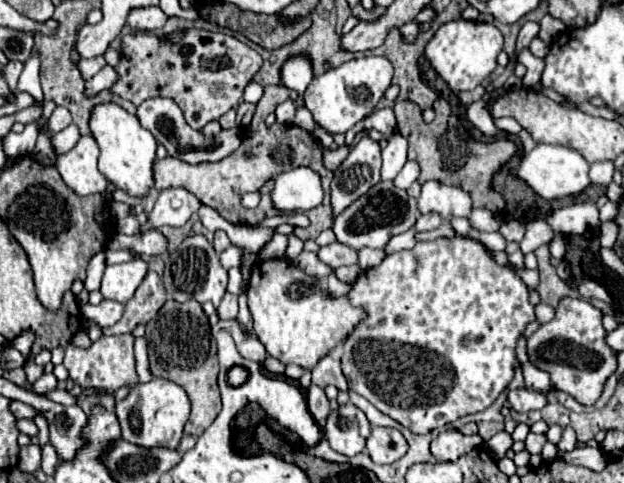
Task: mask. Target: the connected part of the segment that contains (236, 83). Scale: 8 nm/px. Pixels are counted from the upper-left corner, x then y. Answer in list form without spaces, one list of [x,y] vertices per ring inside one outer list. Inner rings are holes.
[[[191,28],[185,32],[183,40],[177,44],[163,44],[157,36],[149,34],[127,34],[123,38],[121,48],[121,62],[115,68],[119,74],[119,80],[113,84],[111,92],[119,94],[125,100],[131,100],[135,106],[139,106],[147,98],[165,96],[177,102],[177,106],[183,110],[187,124],[195,130],[203,128],[211,120],[219,120],[227,110],[237,108],[243,96],[245,86],[251,82],[253,74],[261,68],[261,56],[251,50],[247,44],[239,42],[233,36],[221,34],[221,32],[209,32],[209,30],[197,30]]]

